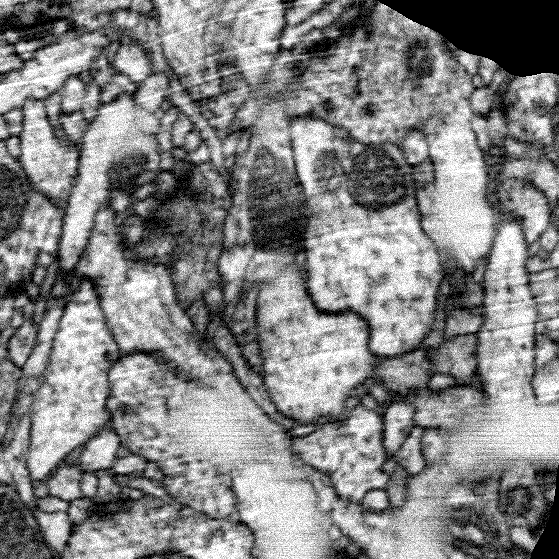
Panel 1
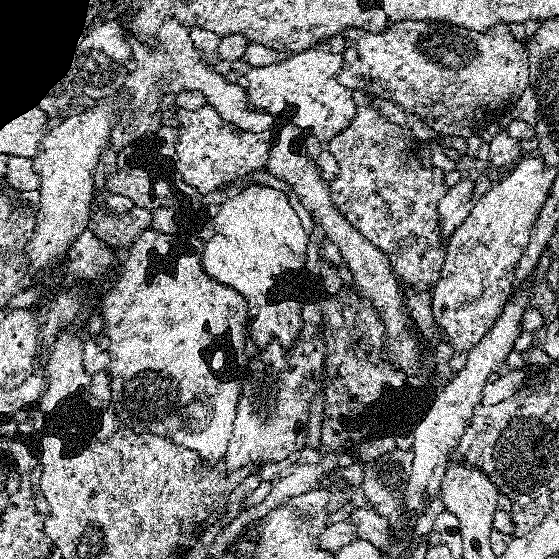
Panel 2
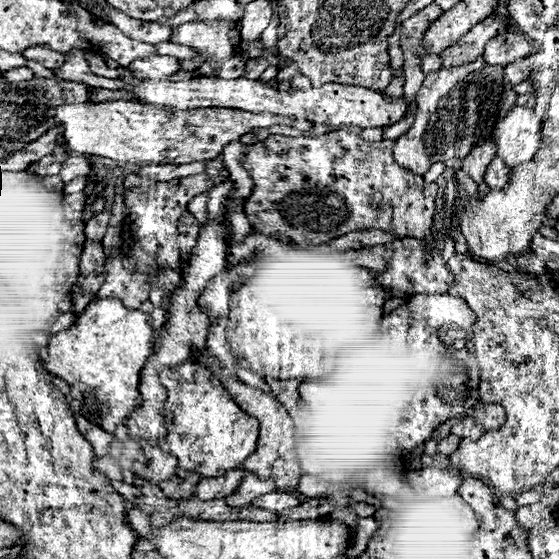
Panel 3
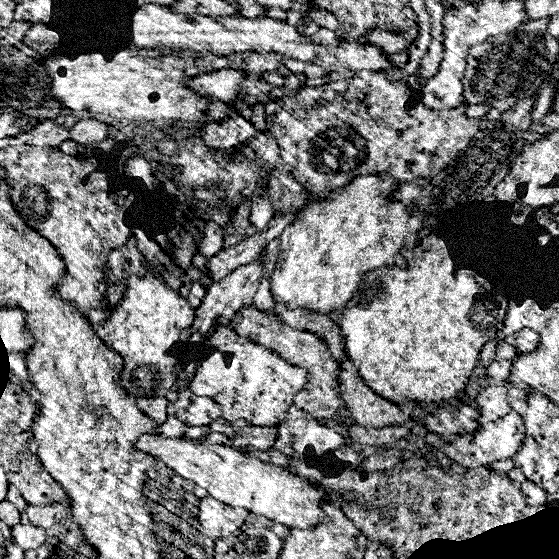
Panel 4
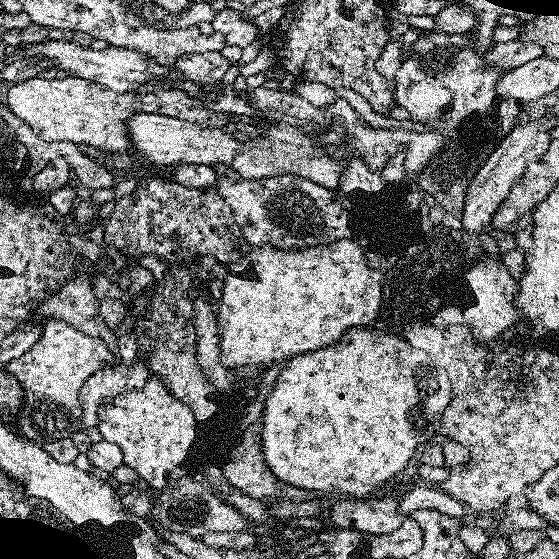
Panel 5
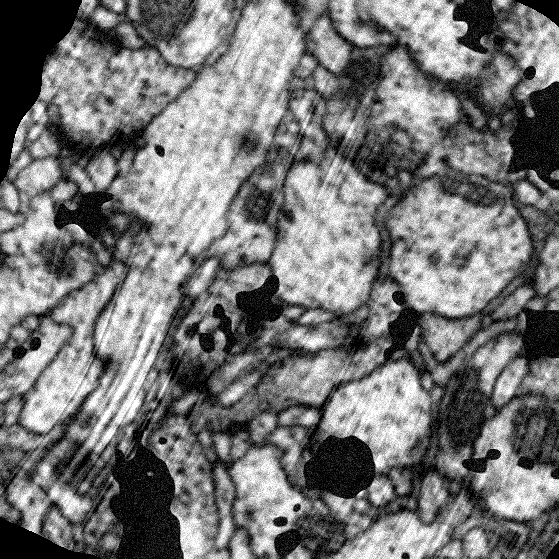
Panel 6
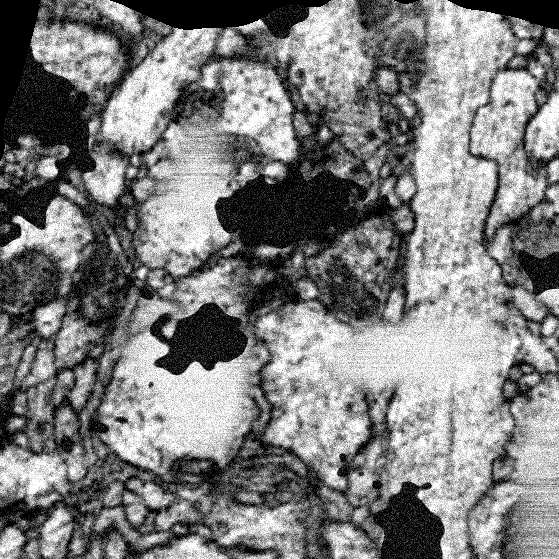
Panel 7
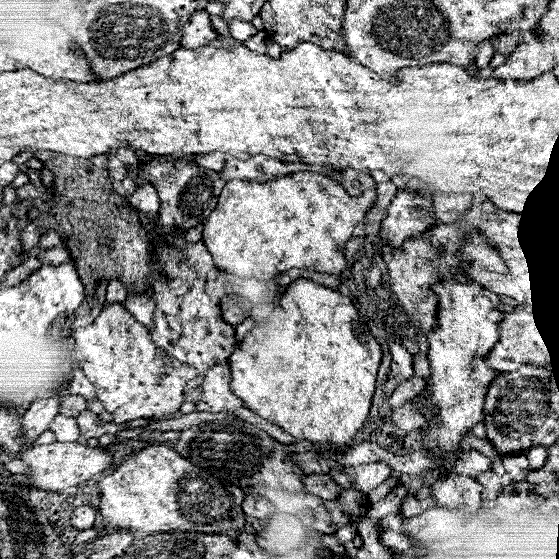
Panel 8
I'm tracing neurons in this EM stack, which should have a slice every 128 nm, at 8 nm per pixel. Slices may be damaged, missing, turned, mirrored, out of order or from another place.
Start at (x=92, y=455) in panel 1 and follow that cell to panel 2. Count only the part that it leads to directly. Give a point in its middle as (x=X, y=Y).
(x=454, y=206)

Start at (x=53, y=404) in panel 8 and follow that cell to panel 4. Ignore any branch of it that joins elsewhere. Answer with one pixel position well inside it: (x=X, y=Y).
(x=237, y=290)

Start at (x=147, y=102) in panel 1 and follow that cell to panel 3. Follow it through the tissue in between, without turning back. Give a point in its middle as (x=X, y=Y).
(x=495, y=176)

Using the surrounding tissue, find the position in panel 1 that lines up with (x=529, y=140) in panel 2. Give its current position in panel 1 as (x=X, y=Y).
(x=45, y=503)

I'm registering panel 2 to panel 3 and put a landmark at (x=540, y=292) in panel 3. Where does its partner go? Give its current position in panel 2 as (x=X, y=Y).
(x=183, y=533)

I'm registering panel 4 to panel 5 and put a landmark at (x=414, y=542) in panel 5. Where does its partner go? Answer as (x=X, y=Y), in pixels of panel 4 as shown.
(x=509, y=440)

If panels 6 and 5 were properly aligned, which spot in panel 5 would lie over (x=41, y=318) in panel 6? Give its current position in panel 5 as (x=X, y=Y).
(x=107, y=56)

